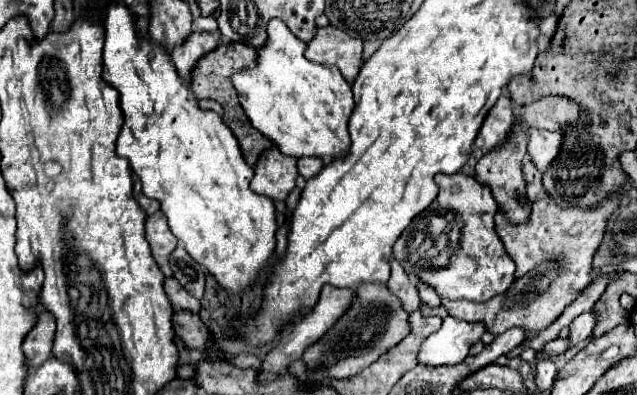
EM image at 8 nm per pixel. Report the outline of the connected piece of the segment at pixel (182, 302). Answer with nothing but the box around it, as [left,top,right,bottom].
[163,277,201,313]

